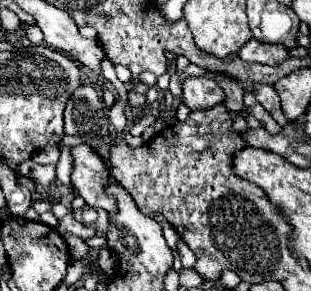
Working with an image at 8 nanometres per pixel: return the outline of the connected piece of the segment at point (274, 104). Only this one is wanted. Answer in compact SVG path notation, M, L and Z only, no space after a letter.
M256 83L254 87L256 87L254 93L256 93L256 99L260 101L260 105L272 115L272 119L274 119L278 125L286 125L288 121L286 121L282 109L280 109L280 97L278 97L278 93L274 91L274 87L272 87L272 85L264 85L264 83Z

